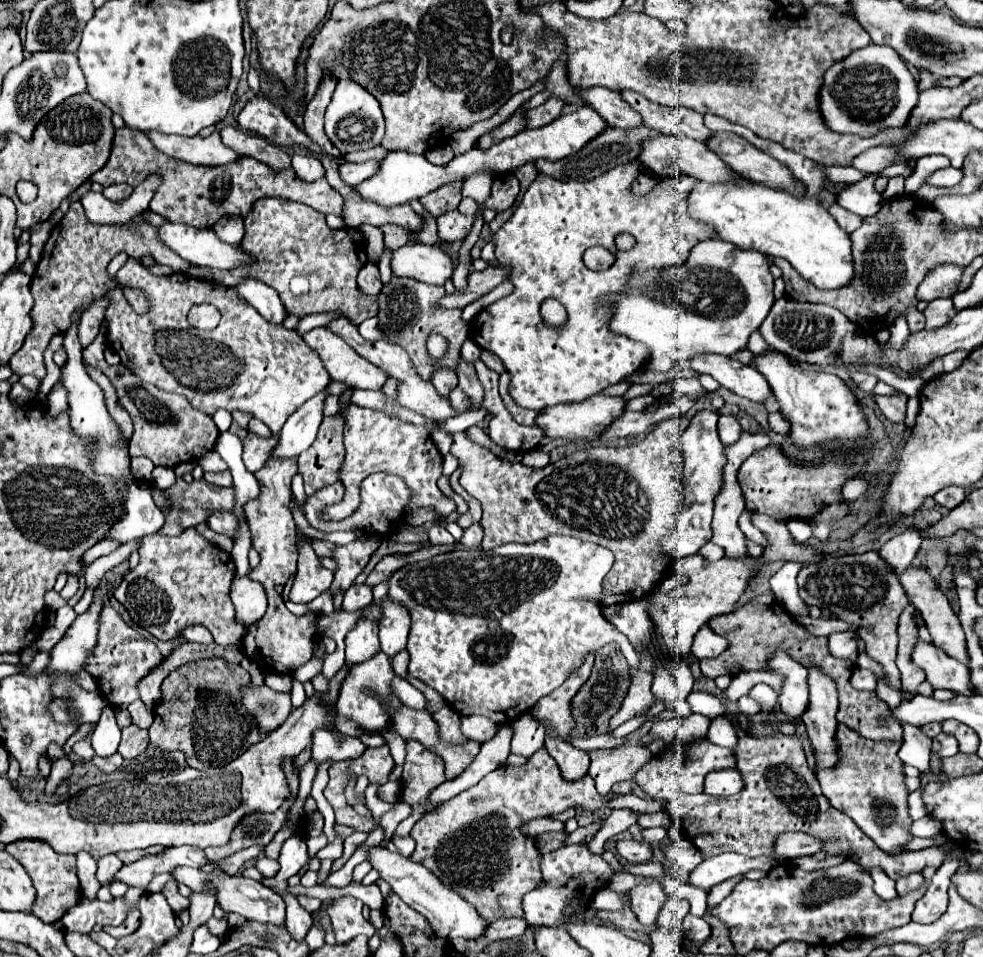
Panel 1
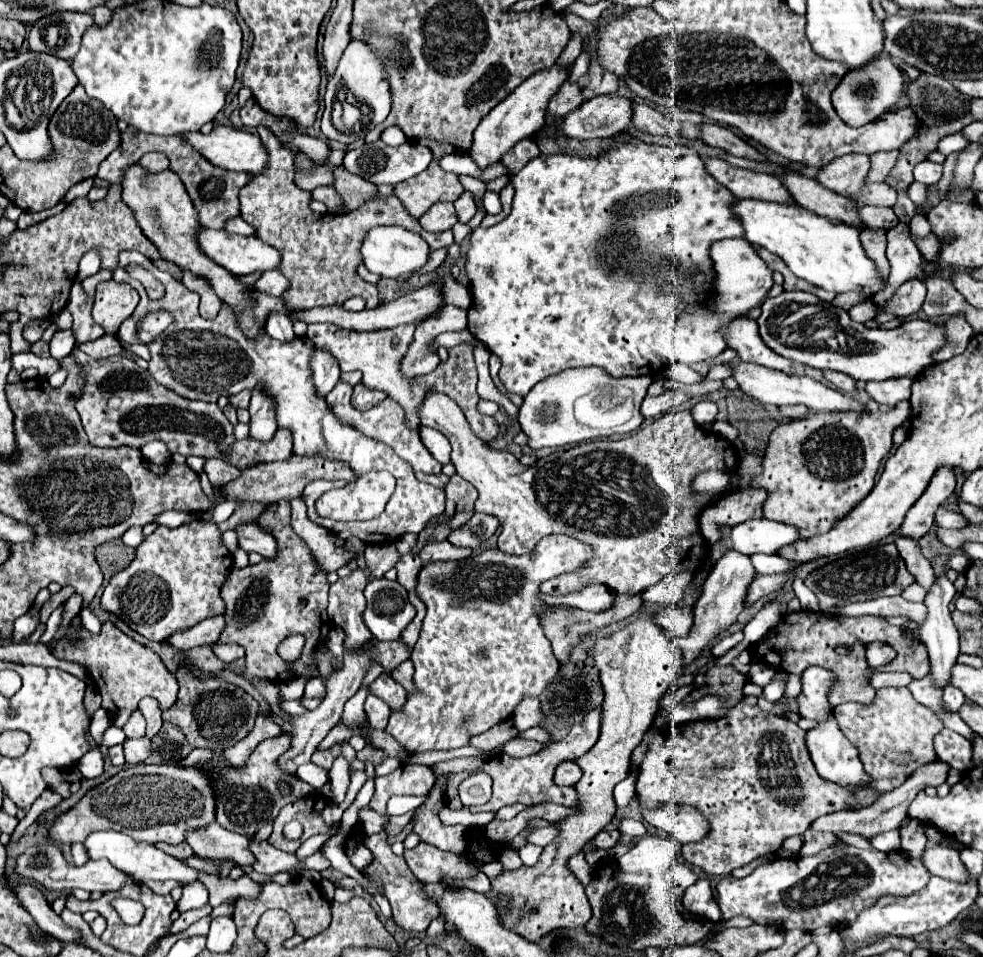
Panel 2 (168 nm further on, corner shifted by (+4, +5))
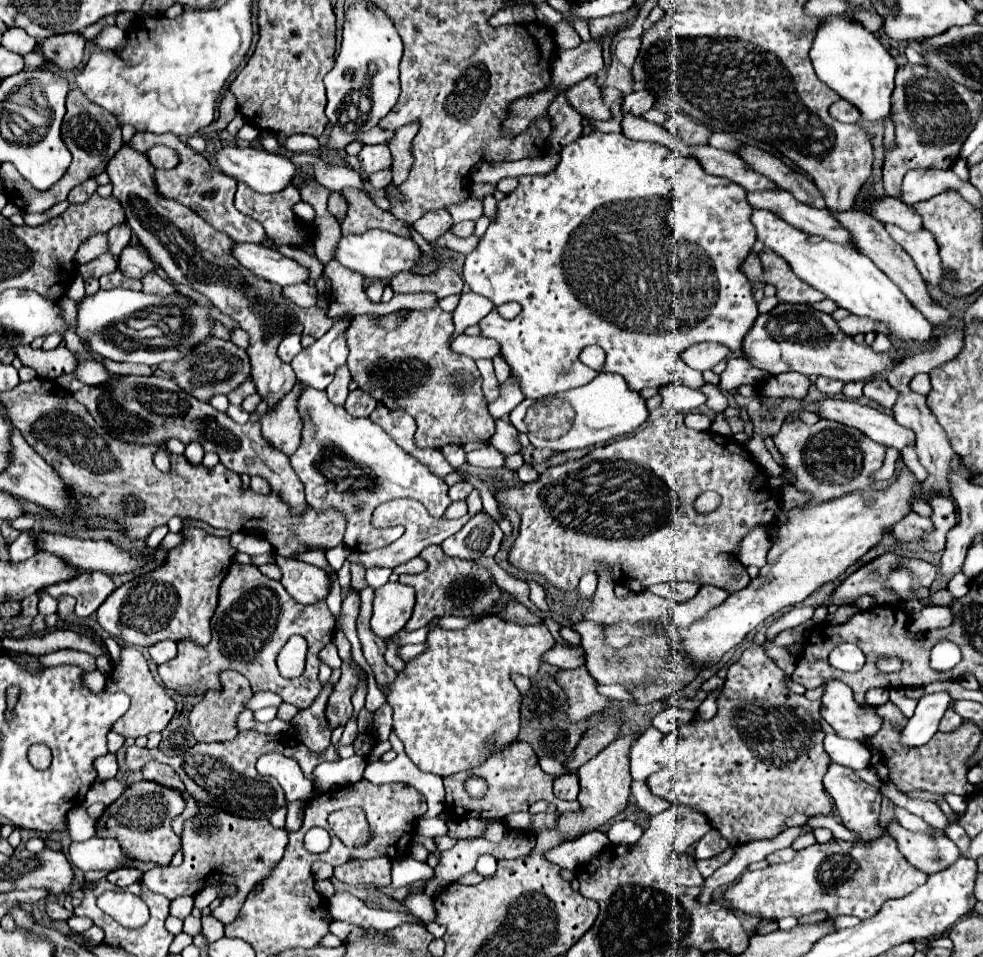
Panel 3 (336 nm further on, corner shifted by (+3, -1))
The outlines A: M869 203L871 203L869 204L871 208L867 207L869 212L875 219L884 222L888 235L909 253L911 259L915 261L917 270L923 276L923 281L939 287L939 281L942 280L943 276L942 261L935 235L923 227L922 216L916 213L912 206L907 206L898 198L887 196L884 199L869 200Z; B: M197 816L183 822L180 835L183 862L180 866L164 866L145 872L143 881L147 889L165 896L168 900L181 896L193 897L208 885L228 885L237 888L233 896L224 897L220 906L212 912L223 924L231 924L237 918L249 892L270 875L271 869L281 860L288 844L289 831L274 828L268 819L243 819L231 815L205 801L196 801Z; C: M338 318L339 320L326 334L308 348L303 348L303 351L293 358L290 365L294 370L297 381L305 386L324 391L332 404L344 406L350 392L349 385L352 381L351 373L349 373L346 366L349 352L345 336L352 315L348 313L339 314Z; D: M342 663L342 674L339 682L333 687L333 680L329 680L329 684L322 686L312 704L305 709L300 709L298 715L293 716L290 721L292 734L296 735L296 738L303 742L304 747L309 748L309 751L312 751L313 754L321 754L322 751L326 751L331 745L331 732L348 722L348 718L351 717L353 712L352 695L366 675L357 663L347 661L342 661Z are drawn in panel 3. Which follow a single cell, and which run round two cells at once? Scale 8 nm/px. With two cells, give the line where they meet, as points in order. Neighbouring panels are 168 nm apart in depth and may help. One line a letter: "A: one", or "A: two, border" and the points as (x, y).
A: two, border (884, 224), (893, 223), (909, 232), (917, 231), (922, 227)
B: one
C: two, border (345, 364), (343, 363), (334, 372), (333, 378), (324, 391)
D: two, border (334, 687), (328, 695), (324, 707), (326, 724), (331, 731)

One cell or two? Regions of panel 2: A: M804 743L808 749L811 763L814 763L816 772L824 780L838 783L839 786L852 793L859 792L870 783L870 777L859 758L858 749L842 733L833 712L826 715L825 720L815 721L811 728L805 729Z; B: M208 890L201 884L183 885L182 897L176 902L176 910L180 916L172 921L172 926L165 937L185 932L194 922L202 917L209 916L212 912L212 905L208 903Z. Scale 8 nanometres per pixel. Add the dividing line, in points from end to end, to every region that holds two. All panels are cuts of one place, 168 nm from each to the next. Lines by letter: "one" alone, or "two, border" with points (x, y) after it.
A: one
B: two, border (208, 904), (205, 903), (200, 907), (188, 909), (181, 913)

